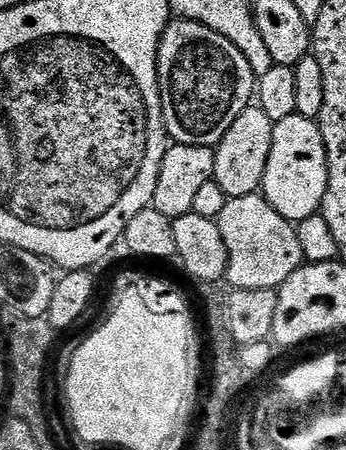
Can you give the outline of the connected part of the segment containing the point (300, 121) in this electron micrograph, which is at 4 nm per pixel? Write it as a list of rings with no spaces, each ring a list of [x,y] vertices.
[[[300,113],[290,115],[272,126],[274,139],[270,147],[270,159],[266,163],[266,175],[262,195],[287,221],[299,223],[320,212],[320,204],[326,195],[328,160],[319,124]]]

